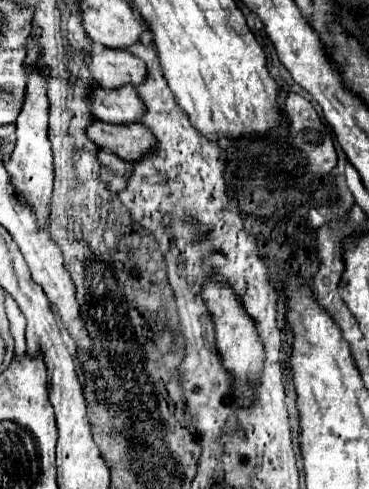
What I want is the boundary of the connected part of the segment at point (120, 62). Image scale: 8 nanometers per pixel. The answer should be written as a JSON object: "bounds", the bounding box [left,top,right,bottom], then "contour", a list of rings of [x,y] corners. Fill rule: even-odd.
{"bounds":[85,45,145,89],"contour":[[[93,45],[91,51],[85,51],[85,65],[103,89],[127,83],[139,85],[145,79],[145,63],[127,49],[121,51]]]}

